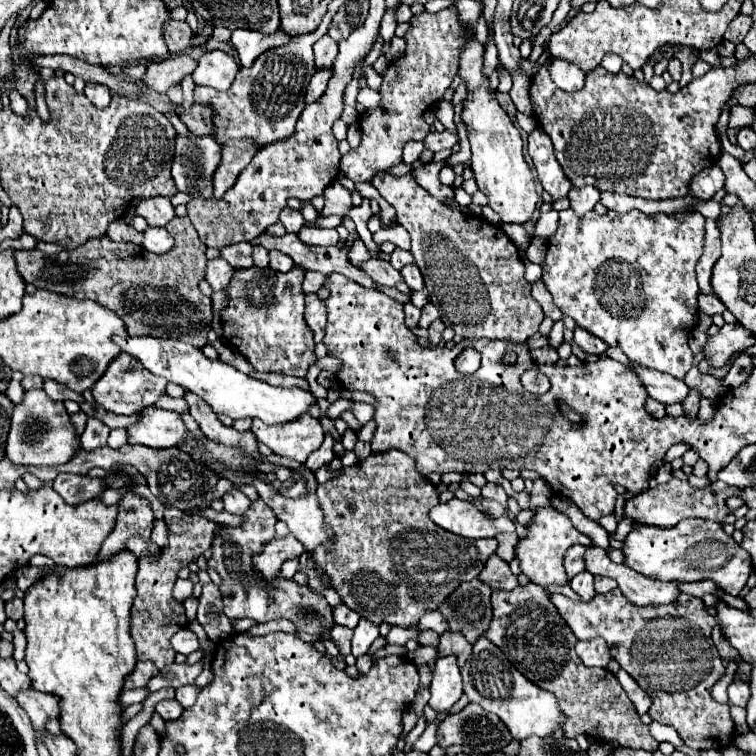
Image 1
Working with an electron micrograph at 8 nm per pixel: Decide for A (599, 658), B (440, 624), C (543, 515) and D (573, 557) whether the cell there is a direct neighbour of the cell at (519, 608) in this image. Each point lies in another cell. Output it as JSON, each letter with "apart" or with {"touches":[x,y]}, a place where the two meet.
{"A":{"touches":[582,661]},"B":"apart","C":{"touches":[537,584]},"D":"apart"}

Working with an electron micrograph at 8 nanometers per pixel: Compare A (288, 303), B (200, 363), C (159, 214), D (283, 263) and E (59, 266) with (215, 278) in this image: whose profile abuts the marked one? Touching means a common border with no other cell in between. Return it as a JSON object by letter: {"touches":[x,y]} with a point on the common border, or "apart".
{"A":{"touches":[230,279]},"B":"apart","C":"apart","D":"apart","E":{"touches":[205,268]}}

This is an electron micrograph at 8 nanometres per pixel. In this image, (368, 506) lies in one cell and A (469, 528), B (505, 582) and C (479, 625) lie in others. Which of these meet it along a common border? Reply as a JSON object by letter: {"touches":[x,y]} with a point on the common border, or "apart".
{"A":{"touches":[450,531]},"B":{"touches":[485,564]},"C":{"touches":[457,588]}}

